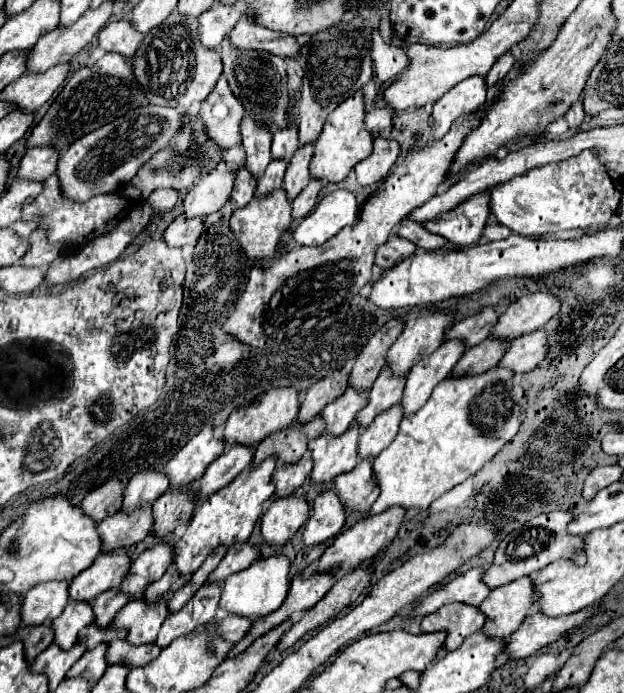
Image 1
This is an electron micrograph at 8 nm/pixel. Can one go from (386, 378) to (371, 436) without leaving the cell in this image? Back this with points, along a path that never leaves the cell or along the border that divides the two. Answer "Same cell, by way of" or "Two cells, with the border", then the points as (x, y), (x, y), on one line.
Two cells, with the border (361, 428), (368, 427), (380, 413), (390, 409), (392, 405), (401, 403)

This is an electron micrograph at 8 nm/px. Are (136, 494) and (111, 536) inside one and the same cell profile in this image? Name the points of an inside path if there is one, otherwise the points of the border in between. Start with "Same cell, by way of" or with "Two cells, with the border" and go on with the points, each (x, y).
Two cells, with the border (121, 510), (132, 512), (134, 509), (137, 509), (138, 507), (143, 507), (147, 504), (152, 504)

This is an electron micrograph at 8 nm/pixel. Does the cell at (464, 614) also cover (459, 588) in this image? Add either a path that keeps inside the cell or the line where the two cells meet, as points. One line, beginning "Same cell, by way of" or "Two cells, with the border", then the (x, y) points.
Two cells, with the border (422, 618), (437, 611), (444, 605), (457, 602), (478, 607)

